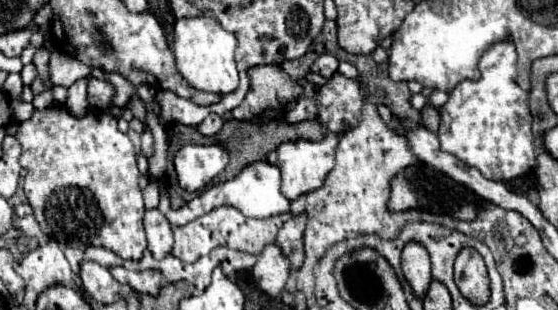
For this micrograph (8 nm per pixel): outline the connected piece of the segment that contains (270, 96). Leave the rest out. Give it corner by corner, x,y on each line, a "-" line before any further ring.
276,64
254,66
248,70
248,76
252,82
250,90
244,102
232,110
236,120
254,120
266,110
282,110
302,94
302,86
290,80
290,76

